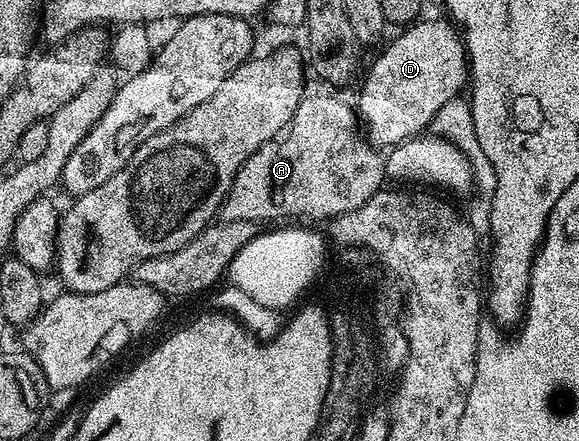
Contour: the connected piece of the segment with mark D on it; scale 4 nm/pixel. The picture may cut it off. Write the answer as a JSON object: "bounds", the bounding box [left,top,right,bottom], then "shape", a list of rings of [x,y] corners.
{"bounds":[357,19,469,149],"shape":[[[431,19],[428,23],[416,21],[398,32],[399,36],[380,53],[359,91],[357,114],[365,124],[366,138],[380,149],[399,146],[407,139],[414,139],[430,128],[432,121],[446,103],[460,94],[469,83],[469,60],[463,45],[460,28],[443,19]]]}

